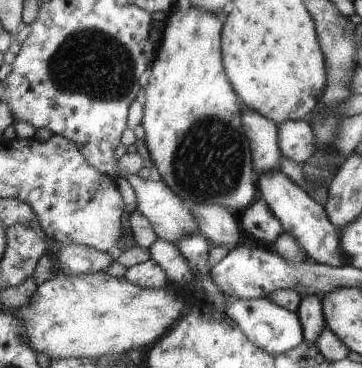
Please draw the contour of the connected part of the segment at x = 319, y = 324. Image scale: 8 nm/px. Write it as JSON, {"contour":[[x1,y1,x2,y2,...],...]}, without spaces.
{"contour":[[310,294,304,297,297,313,303,322,305,340,316,343,327,328,322,295]]}

